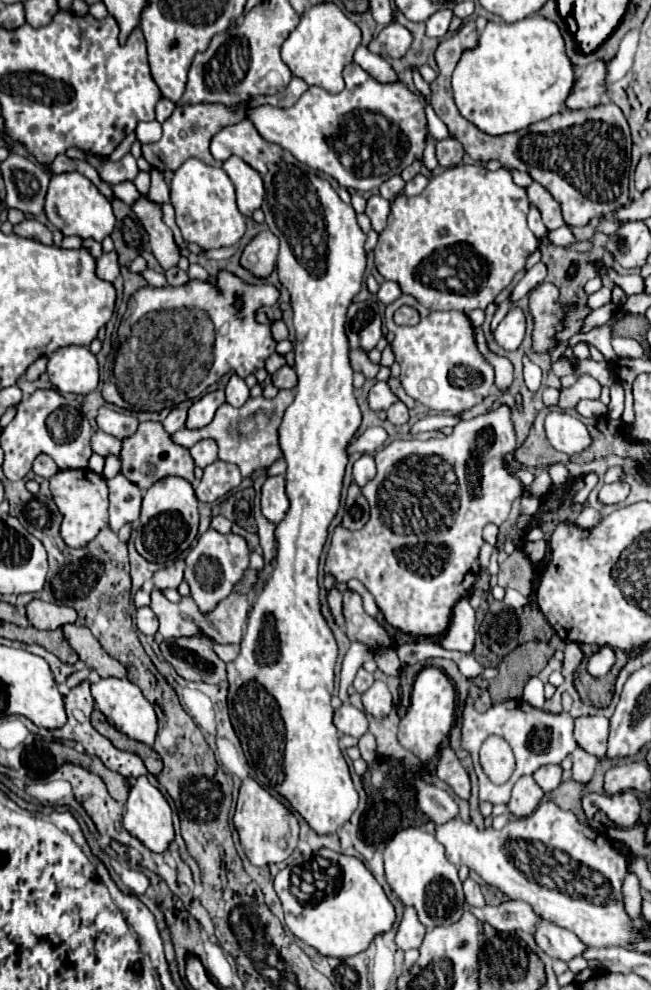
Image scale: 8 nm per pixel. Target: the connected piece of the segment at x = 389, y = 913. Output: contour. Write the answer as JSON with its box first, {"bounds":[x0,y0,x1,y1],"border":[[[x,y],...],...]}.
{"bounds":[274,848,396,958],"border":[[[320,848],[310,858],[300,856],[282,868],[274,878],[274,890],[282,900],[290,932],[324,956],[348,958],[366,950],[376,934],[392,928],[396,918],[372,872],[358,858],[328,848]]]}

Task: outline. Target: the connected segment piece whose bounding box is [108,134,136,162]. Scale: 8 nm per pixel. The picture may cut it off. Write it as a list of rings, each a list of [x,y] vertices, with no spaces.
[[[128,134],[120,144],[118,144],[118,148],[108,156],[108,160],[112,160],[112,162],[118,162],[118,160],[122,160],[128,152],[130,152],[130,146],[132,146],[132,142],[136,140],[136,136],[134,134]]]

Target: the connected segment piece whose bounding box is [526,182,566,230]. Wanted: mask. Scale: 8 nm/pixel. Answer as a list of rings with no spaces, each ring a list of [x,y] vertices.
[[[532,182],[526,188],[526,194],[528,194],[530,204],[540,210],[542,220],[544,220],[548,230],[554,230],[554,228],[560,228],[560,226],[566,224],[564,218],[562,218],[562,210],[560,210],[558,200],[544,186],[540,186],[538,182]]]

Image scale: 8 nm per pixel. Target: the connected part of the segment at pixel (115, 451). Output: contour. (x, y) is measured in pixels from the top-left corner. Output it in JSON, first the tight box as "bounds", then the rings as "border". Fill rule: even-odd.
{"bounds":[92,432,122,456],"border":[[[96,432],[92,438],[92,450],[100,456],[120,456],[122,452],[122,442],[110,434],[104,432]]]}

